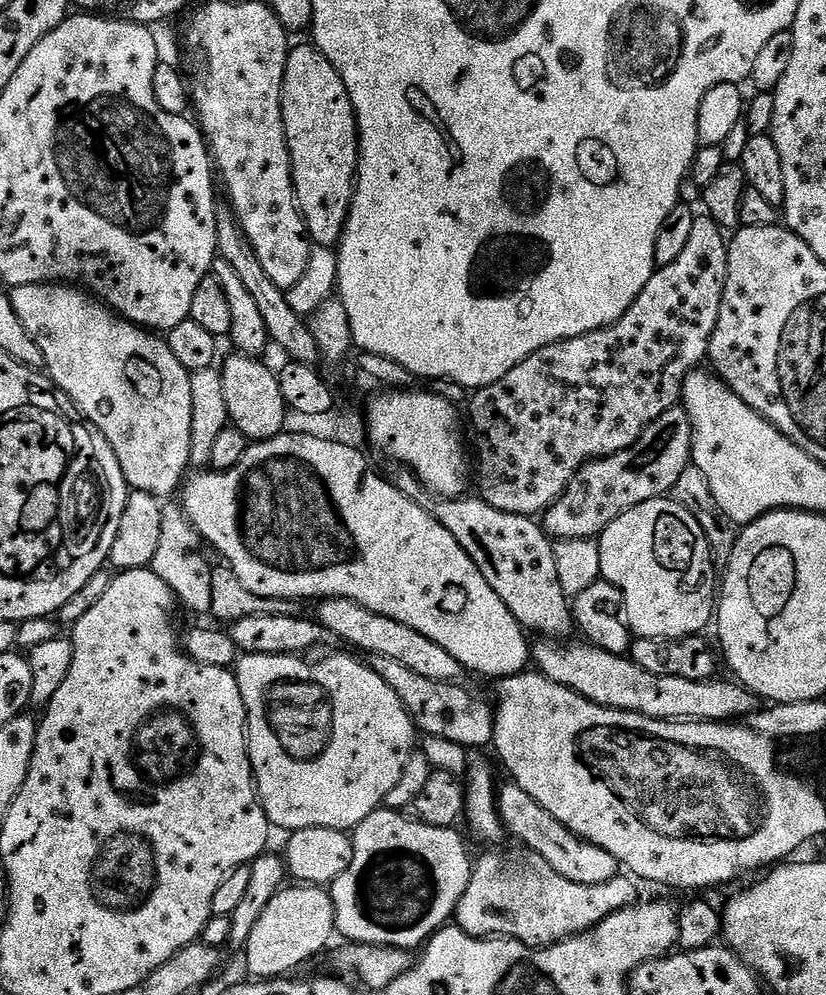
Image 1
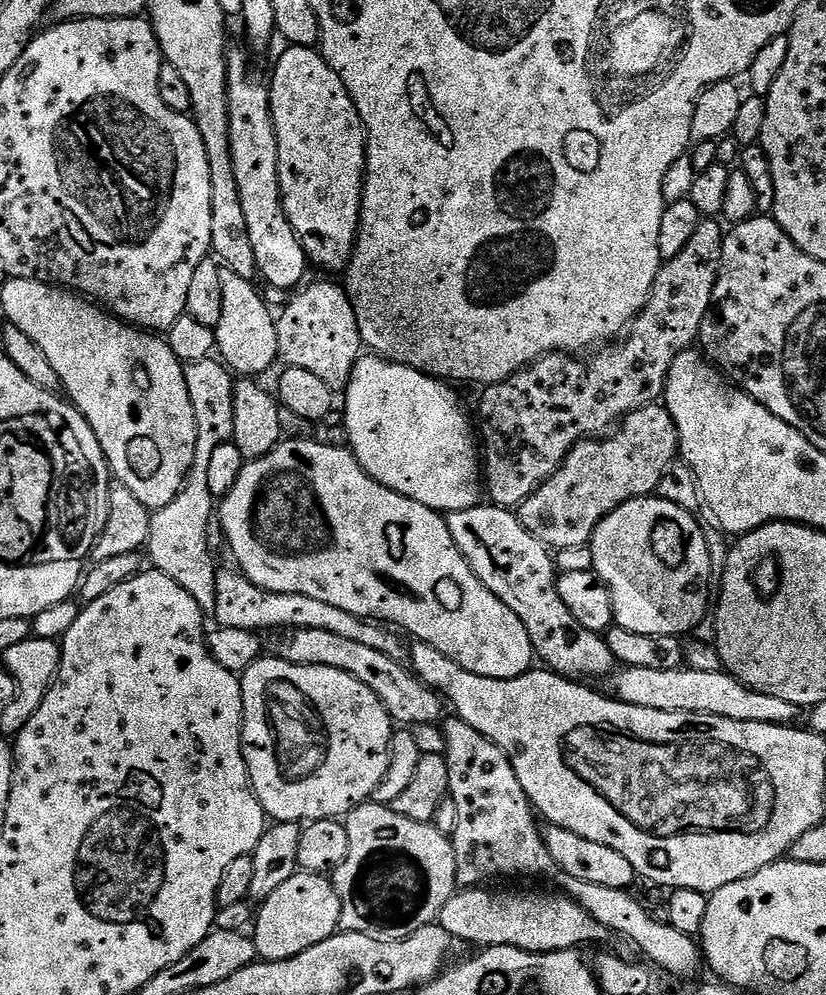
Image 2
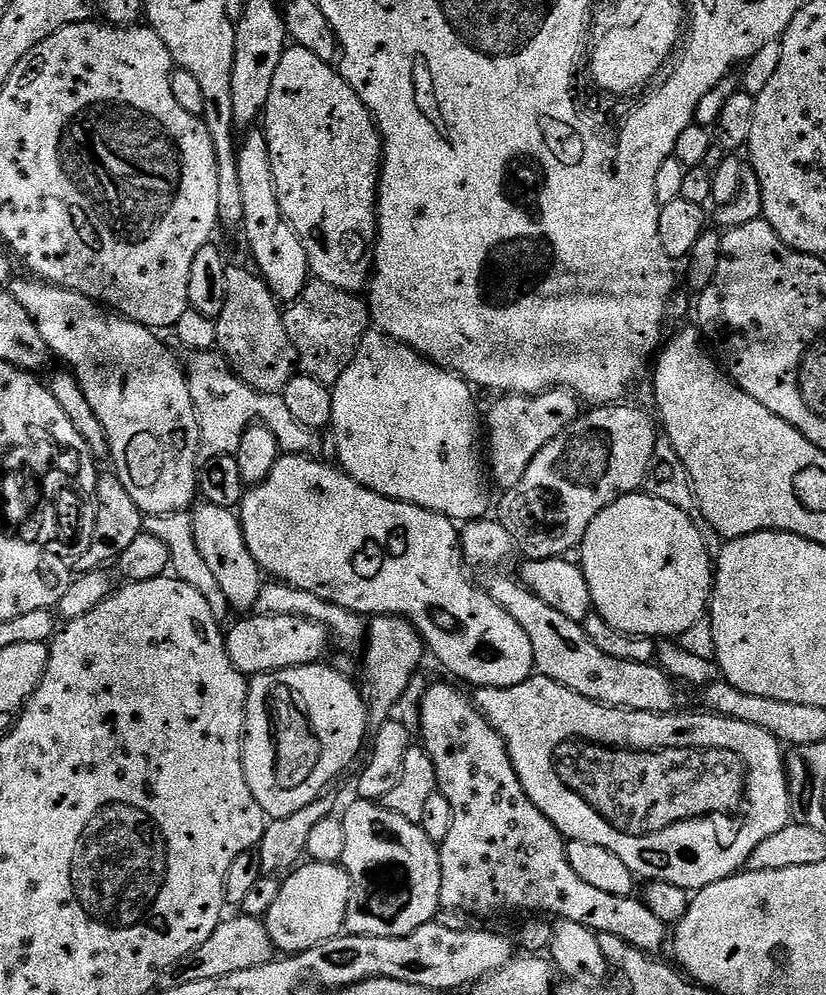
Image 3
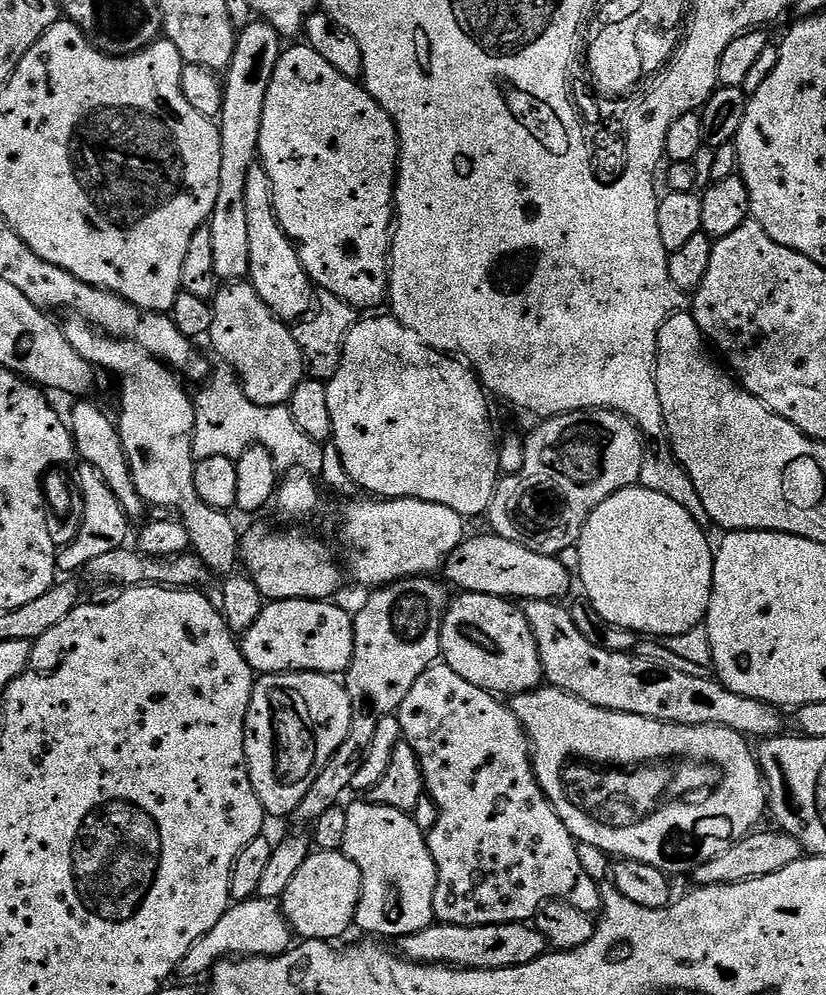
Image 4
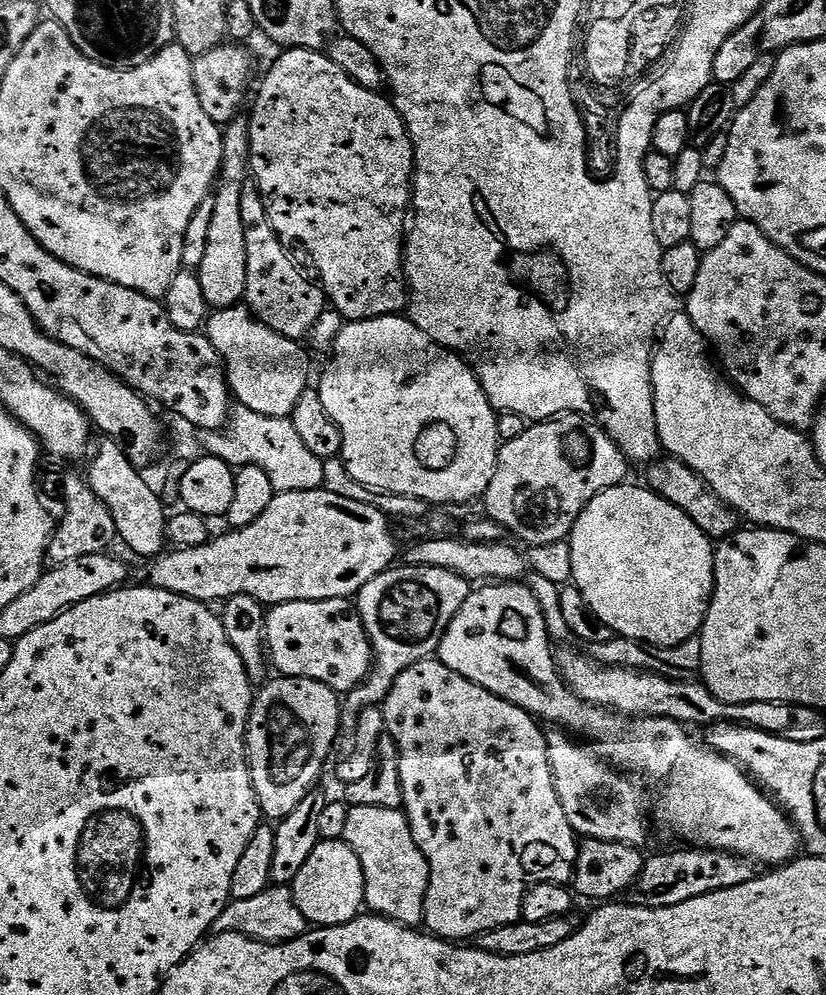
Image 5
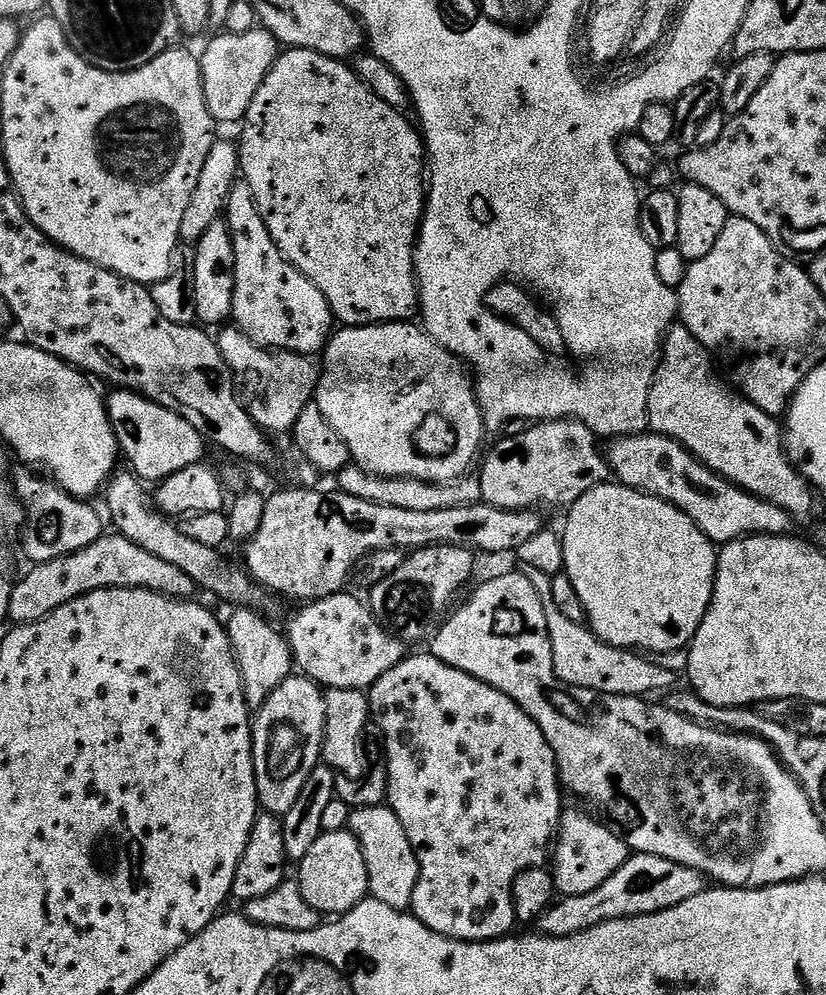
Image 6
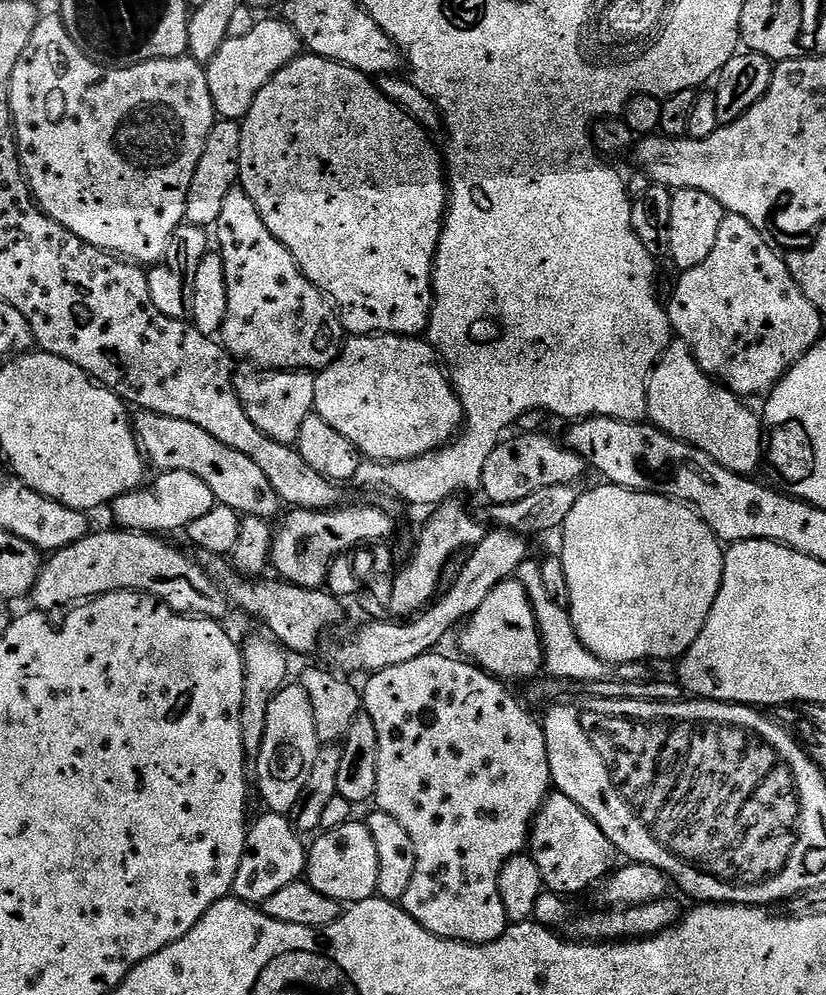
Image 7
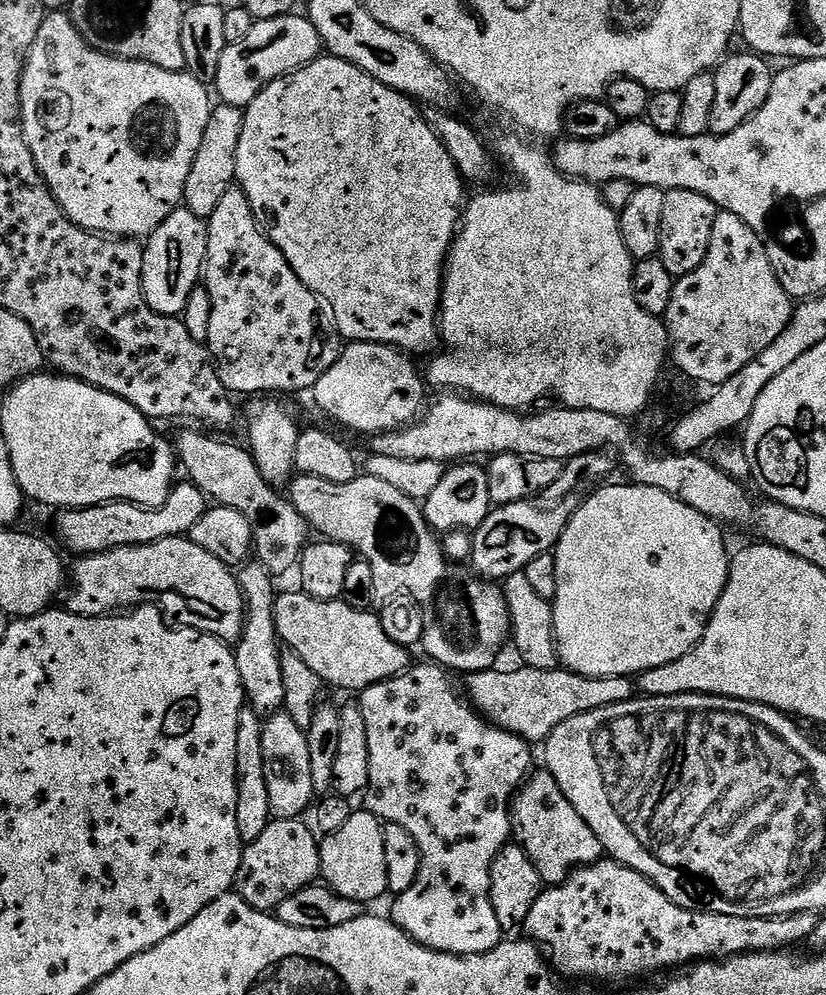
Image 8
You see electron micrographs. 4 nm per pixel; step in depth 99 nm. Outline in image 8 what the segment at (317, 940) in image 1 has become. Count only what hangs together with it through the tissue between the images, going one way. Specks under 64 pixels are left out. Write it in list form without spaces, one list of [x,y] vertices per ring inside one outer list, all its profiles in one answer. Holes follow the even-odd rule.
[[[353,811],[346,824],[327,833],[319,841],[319,845],[320,876],[327,887],[346,898],[354,898],[361,902],[376,900],[388,892],[384,824],[375,812]]]

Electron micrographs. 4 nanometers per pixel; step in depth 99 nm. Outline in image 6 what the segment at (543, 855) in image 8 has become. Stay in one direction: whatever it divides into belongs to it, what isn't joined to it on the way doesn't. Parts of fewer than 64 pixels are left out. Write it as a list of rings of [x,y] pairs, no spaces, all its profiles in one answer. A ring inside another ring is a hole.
[[[565,811],[561,815],[560,830],[556,834],[550,857],[552,881],[561,897],[590,894],[590,890],[598,890],[598,886],[602,886],[606,878],[618,874],[628,860],[628,843],[621,838],[619,831],[604,824],[591,820],[584,812]]]

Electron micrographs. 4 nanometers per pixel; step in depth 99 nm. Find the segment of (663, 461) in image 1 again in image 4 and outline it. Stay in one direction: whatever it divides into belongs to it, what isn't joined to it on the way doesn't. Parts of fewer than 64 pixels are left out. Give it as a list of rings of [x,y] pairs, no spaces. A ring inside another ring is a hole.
[[[593,408],[587,412],[564,412],[560,416],[549,416],[533,430],[524,440],[524,461],[522,462],[522,470],[505,475],[503,479],[496,485],[496,493],[492,499],[486,513],[486,520],[492,523],[491,531],[495,535],[502,538],[510,538],[510,542],[518,542],[518,546],[526,546],[526,550],[534,550],[538,554],[546,554],[547,556],[559,557],[560,552],[564,552],[567,548],[575,549],[577,547],[582,530],[586,526],[586,522],[590,518],[590,514],[599,504],[606,502],[606,498],[610,498],[614,494],[618,494],[618,490],[626,490],[627,488],[635,488],[639,485],[640,475],[642,474],[642,466],[644,465],[644,453],[646,451],[646,440],[639,428],[627,420],[621,412],[609,412],[607,408]]]

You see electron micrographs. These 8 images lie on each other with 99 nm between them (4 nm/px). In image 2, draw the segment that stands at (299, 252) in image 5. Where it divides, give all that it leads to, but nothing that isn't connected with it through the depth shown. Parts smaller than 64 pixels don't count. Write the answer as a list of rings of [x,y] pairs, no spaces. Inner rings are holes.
[[[288,46],[285,52],[276,60],[276,69],[272,72],[270,87],[268,89],[268,101],[272,111],[274,122],[274,134],[278,142],[278,178],[280,179],[280,197],[284,199],[286,218],[294,230],[294,234],[300,240],[309,261],[320,268],[347,269],[348,261],[352,259],[352,252],[356,249],[356,235],[360,232],[360,207],[362,206],[362,194],[364,193],[364,167],[366,166],[366,154],[368,153],[368,136],[364,132],[364,123],[346,90],[342,86],[342,78],[330,70],[330,66],[324,61],[323,55],[316,48],[298,48]]]

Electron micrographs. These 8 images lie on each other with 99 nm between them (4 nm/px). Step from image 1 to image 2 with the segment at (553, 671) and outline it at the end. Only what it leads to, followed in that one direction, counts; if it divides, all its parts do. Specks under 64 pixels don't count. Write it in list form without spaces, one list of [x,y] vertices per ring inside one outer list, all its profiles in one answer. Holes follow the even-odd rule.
[[[621,667],[615,673],[615,699],[623,704],[642,706],[650,710],[667,712],[693,712],[694,714],[714,714],[718,718],[734,718],[734,722],[766,722],[767,724],[791,725],[798,715],[795,704],[782,702],[771,694],[762,694],[753,688],[747,688],[737,676],[723,670],[710,673],[690,667],[674,670],[642,670],[641,668]]]

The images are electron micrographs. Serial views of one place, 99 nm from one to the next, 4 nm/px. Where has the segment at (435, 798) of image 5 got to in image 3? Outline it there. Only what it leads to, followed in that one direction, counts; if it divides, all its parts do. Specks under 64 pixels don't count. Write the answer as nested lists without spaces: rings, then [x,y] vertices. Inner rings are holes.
[[[429,683],[426,698],[422,698],[420,709],[422,710],[422,718],[420,719],[419,739],[424,745],[424,749],[430,754],[430,758],[434,758],[434,768],[438,770],[438,782],[436,783],[439,795],[444,795],[444,800],[448,803],[448,808],[452,811],[452,821],[448,824],[448,833],[444,836],[444,841],[439,841],[440,850],[440,869],[442,870],[442,890],[440,891],[440,902],[445,909],[451,910],[457,914],[465,914],[469,912],[472,916],[500,916],[503,912],[553,912],[553,917],[569,920],[570,922],[578,922],[582,926],[586,926],[597,934],[618,934],[620,940],[624,940],[630,946],[634,946],[638,950],[649,954],[659,953],[659,948],[665,947],[666,941],[670,936],[669,925],[660,921],[658,914],[654,914],[654,910],[650,910],[643,899],[632,896],[615,896],[612,890],[608,888],[599,888],[598,886],[590,886],[590,882],[586,882],[579,874],[576,873],[576,867],[570,862],[568,857],[568,844],[565,837],[560,835],[560,831],[552,825],[550,818],[546,818],[546,814],[542,814],[542,810],[538,810],[538,806],[534,806],[534,802],[530,802],[530,798],[526,794],[526,790],[522,786],[522,782],[518,778],[518,774],[512,765],[512,759],[508,753],[508,747],[504,745],[504,739],[496,733],[492,728],[488,719],[480,713],[476,707],[473,697],[468,696],[464,692],[459,692],[455,688],[457,685],[452,684],[436,684]]]

